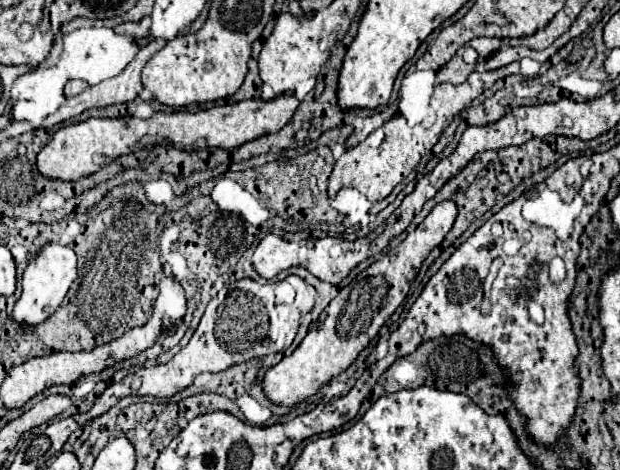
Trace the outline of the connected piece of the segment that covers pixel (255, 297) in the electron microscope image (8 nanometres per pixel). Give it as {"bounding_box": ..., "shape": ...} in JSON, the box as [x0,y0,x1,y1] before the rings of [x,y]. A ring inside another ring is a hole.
{"bounding_box":[73,275,315,423],"shape":[[[289,275],[277,283],[255,283],[253,279],[241,279],[227,285],[227,295],[223,299],[215,297],[209,301],[199,327],[195,329],[187,347],[183,347],[169,363],[149,369],[149,389],[131,389],[133,379],[123,377],[117,383],[111,383],[101,397],[95,401],[93,409],[87,413],[73,415],[75,423],[87,423],[103,413],[107,413],[121,397],[125,395],[155,395],[171,397],[185,387],[189,387],[195,377],[203,371],[217,373],[225,371],[235,363],[249,361],[253,357],[263,357],[287,349],[299,329],[303,313],[309,313],[315,305],[315,287],[307,281]],[[219,303],[219,305],[217,305]]]}

